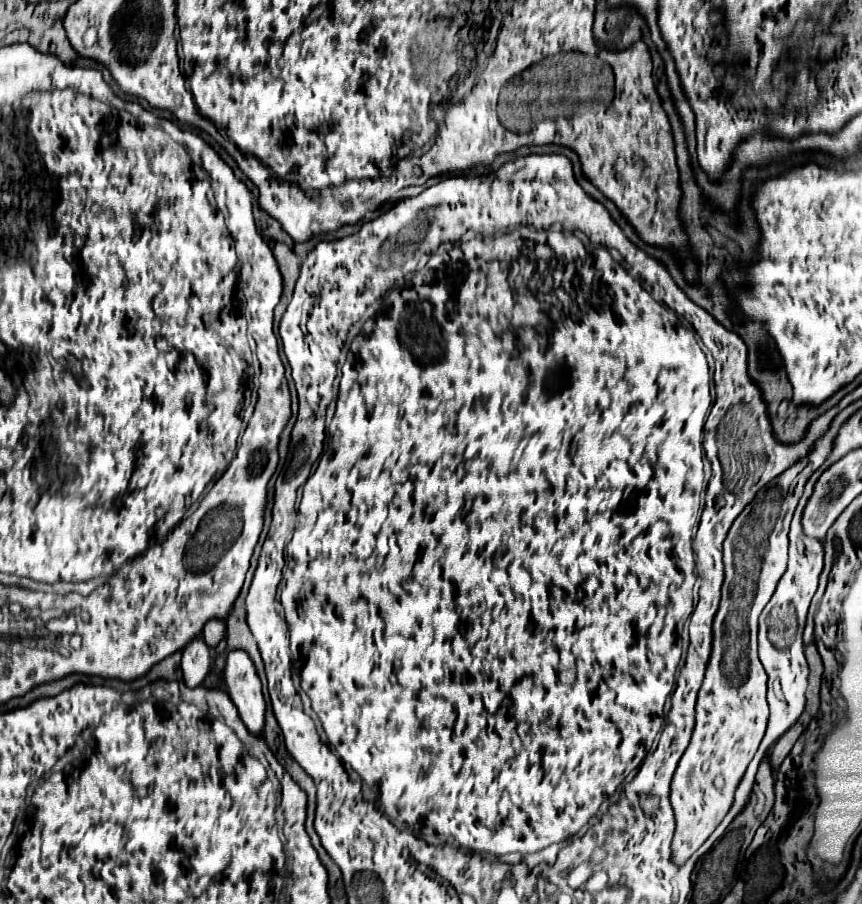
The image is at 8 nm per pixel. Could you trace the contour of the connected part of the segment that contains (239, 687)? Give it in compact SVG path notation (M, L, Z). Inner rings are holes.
M233 650L227 654L223 680L243 724L249 728L249 732L261 734L265 722L265 700L255 664L245 650Z

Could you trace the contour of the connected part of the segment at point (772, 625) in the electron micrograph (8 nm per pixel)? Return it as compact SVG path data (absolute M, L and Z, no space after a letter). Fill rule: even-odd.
M787 564L787 570L783 574L783 578L779 580L781 586L777 586L771 602L765 606L765 610L762 611L758 620L758 656L765 666L765 672L769 676L769 692L767 692L767 702L769 702L769 708L771 708L771 716L769 716L769 726L767 726L767 732L765 732L765 738L755 754L755 758L751 760L751 764L747 766L745 770L745 776L741 778L737 790L735 790L735 800L733 800L733 806L731 806L731 814L725 816L725 820L719 824L719 826L729 826L729 822L739 814L739 810L747 804L747 798L751 794L751 788L753 788L753 780L755 780L755 772L757 772L757 766L761 762L761 758L765 756L765 752L785 734L785 730L791 728L791 724L795 724L795 720L801 716L803 708L805 708L805 688L807 688L807 674L809 674L809 668L807 668L807 662L805 662L805 654L803 654L803 626L805 626L805 608L809 606L811 602L811 596L814 596L813 590L809 590L807 598L809 600L803 600L801 602L801 608L795 608L793 602L789 602L787 598L783 598L783 584L785 582L813 582L815 578L809 576L803 576L801 570L821 570L819 564L815 564L817 568L813 568L811 564ZM773 682L779 682L781 686L781 694L783 698L777 698L775 696L775 688L773 688Z

